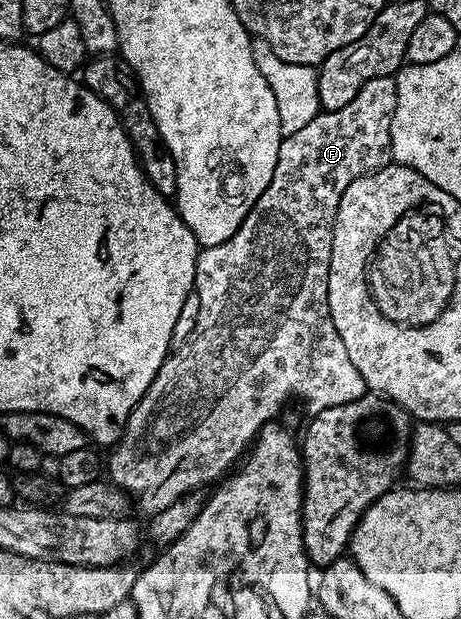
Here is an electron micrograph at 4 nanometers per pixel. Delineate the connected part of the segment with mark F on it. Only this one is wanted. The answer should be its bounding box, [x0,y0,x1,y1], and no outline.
[107,76,397,514]

